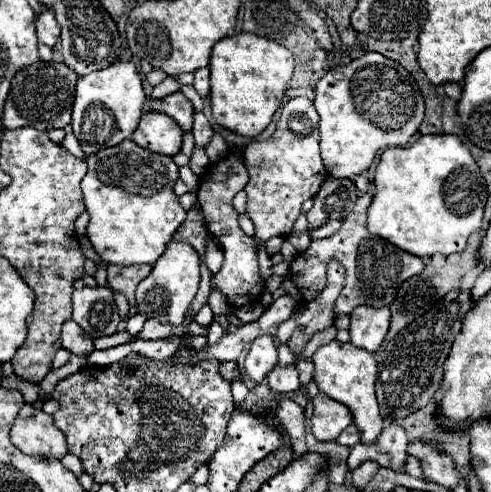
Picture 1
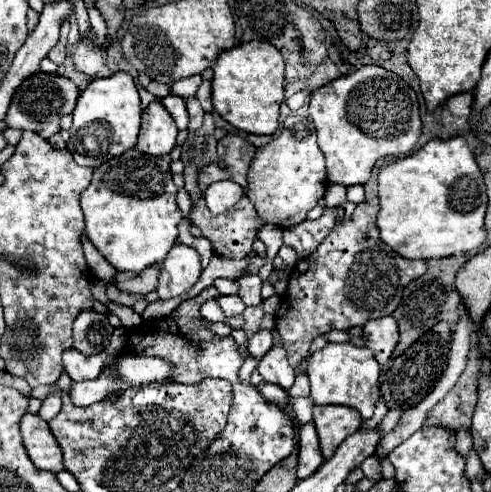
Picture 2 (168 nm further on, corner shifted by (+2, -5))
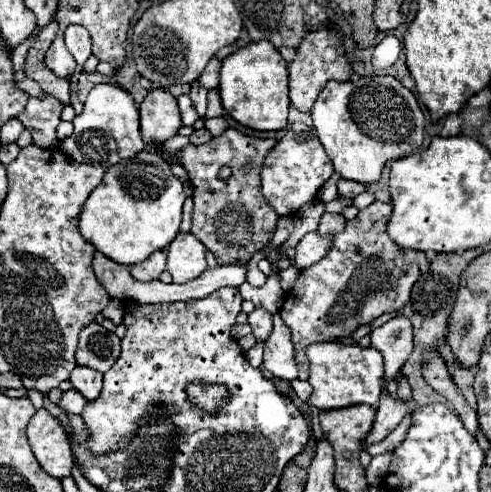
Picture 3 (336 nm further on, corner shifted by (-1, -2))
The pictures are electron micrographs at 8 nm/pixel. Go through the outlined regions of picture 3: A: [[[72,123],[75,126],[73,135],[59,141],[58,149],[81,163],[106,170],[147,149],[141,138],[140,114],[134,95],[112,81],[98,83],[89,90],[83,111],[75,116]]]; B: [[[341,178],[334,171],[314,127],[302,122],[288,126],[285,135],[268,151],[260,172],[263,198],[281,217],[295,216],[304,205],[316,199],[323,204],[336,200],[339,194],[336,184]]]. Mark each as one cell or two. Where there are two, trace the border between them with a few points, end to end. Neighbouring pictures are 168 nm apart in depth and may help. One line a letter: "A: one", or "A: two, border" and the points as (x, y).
A: one
B: two, border (335, 171), (320, 186), (317, 198)

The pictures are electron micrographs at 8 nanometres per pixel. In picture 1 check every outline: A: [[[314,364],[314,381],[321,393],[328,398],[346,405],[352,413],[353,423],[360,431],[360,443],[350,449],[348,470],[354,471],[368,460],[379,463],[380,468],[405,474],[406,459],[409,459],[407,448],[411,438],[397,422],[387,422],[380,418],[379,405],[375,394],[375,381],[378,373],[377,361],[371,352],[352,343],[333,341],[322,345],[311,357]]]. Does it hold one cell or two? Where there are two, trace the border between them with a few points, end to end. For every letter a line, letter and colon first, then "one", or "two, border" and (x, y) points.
A: two, border (387, 422), (374, 442), (371, 444), (359, 443)

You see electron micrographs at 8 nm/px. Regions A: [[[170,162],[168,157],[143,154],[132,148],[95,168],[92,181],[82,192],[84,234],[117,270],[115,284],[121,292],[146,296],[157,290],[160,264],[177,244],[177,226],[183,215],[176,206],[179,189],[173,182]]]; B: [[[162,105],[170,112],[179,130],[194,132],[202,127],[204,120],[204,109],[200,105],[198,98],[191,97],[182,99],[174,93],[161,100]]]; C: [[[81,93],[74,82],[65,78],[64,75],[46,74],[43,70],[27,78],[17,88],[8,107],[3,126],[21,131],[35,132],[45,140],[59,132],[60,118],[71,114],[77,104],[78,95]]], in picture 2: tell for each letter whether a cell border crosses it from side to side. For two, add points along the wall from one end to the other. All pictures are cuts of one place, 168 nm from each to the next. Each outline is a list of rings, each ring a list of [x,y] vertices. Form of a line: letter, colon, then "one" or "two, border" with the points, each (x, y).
A: two, border (159, 264), (147, 265), (137, 272), (128, 270), (117, 272)
B: two, border (185, 99), (188, 115), (187, 128)
C: one

